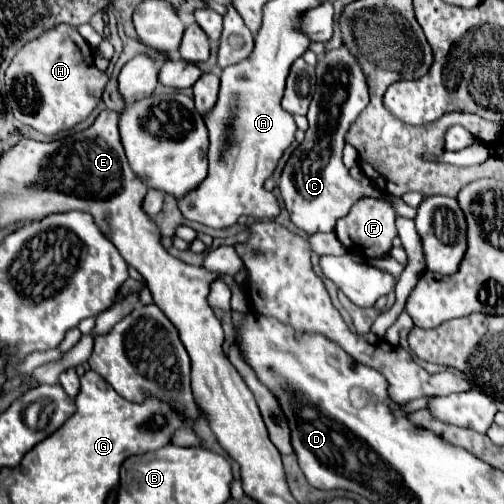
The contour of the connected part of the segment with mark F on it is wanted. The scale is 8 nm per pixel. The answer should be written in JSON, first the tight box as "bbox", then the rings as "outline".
{"bbox":[336,198,396,258],"outline":[[[362,198],[362,200],[358,200],[352,206],[348,216],[338,220],[336,234],[338,234],[338,240],[352,254],[358,254],[358,256],[364,256],[364,258],[380,258],[380,256],[386,256],[390,252],[392,240],[396,238],[396,224],[394,224],[394,220],[396,220],[396,212],[386,200]]]}

